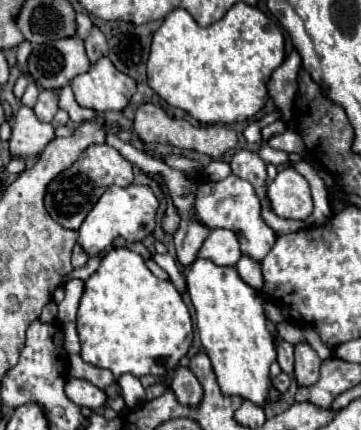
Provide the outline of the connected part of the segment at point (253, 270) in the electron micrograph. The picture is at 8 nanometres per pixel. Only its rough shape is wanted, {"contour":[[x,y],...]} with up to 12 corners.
{"contour":[[244,256],[236,268],[248,286],[264,292],[260,262]]}

